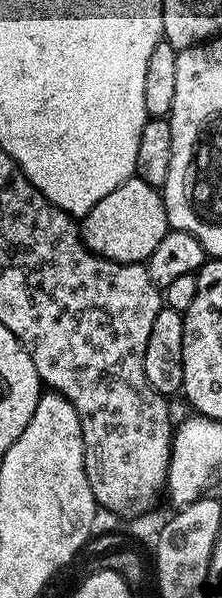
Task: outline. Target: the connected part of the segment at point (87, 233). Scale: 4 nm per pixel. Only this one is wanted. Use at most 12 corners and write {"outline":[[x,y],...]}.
{"outline":[[138,177],[80,219],[82,242],[145,262],[171,230],[161,193]]}

